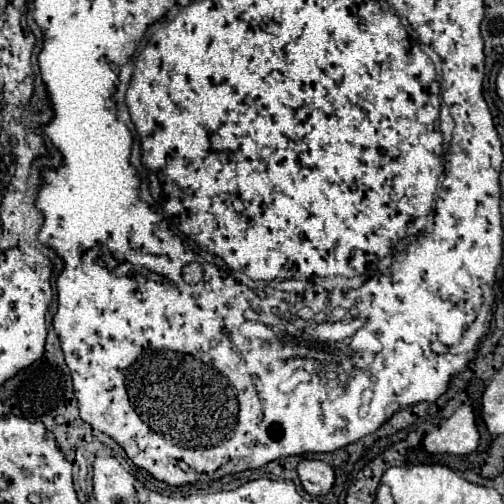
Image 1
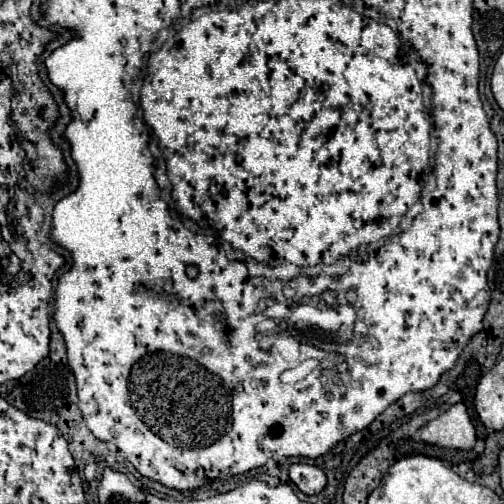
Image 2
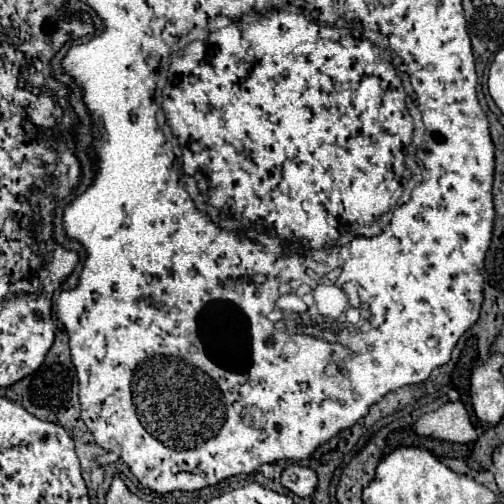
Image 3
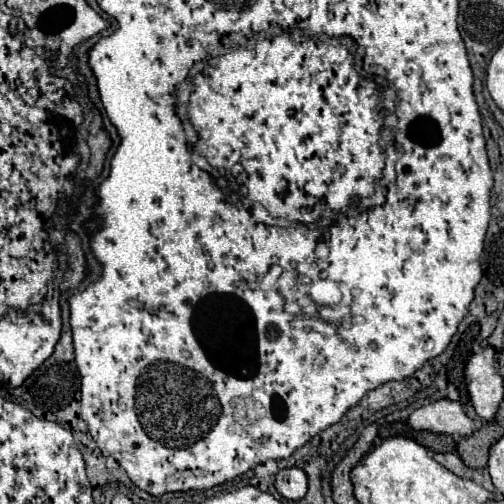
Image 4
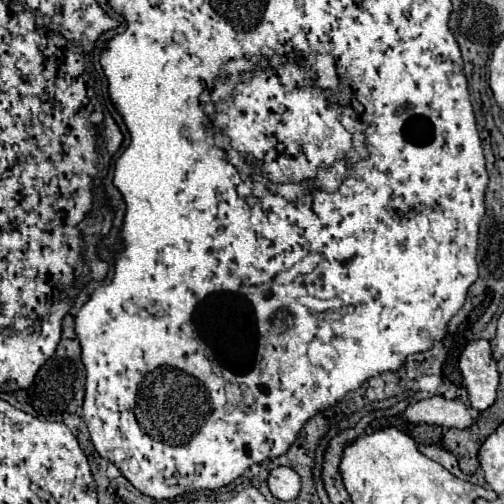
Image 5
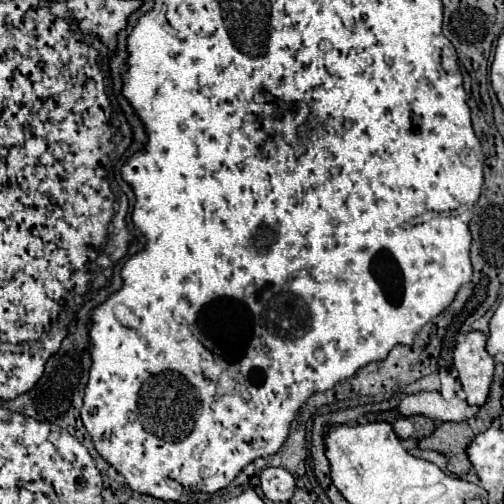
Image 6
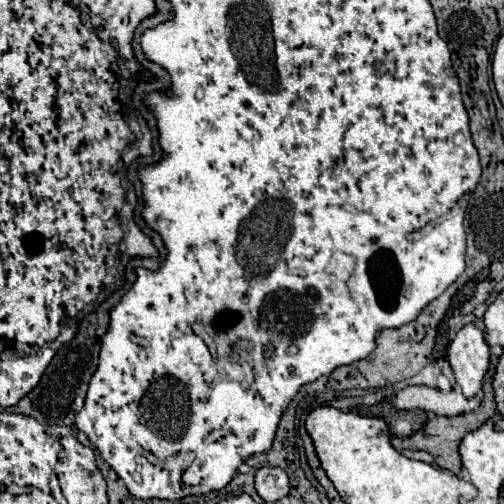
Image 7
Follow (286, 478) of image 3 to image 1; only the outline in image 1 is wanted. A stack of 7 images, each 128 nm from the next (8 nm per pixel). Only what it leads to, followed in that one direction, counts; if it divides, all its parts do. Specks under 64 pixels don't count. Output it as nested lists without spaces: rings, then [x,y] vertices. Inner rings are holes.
[[[302,460],[298,464],[298,476],[304,490],[312,496],[328,494],[334,484],[334,470],[322,460]]]

